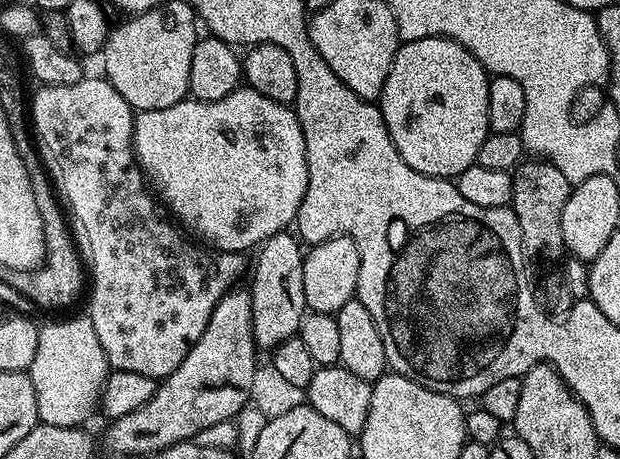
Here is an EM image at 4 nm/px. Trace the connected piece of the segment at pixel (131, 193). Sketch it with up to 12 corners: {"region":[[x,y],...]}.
{"region":[[106,77],[29,98],[108,367],[182,364],[244,255],[194,246]]}

